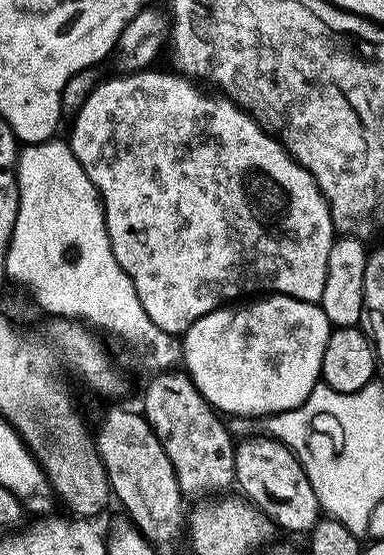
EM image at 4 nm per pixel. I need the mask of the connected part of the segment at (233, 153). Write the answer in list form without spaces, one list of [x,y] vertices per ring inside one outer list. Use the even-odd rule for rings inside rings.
[[[131,70],[123,74],[127,76],[115,76],[112,80],[97,85],[84,98],[83,105],[71,124],[71,136],[69,135],[69,143],[77,162],[81,162],[85,174],[89,174],[93,186],[99,189],[109,242],[113,246],[113,258],[117,258],[121,270],[129,274],[133,290],[137,290],[137,298],[141,298],[141,306],[145,306],[145,314],[149,314],[149,322],[153,322],[153,326],[162,332],[179,338],[189,330],[189,326],[193,326],[193,322],[197,322],[197,318],[227,306],[230,300],[235,300],[238,296],[251,298],[256,294],[278,294],[318,304],[325,290],[329,250],[336,242],[337,233],[331,220],[331,207],[309,170],[299,165],[276,137],[264,132],[261,125],[230,97],[202,92],[194,79],[174,71],[151,71],[155,70]]]

